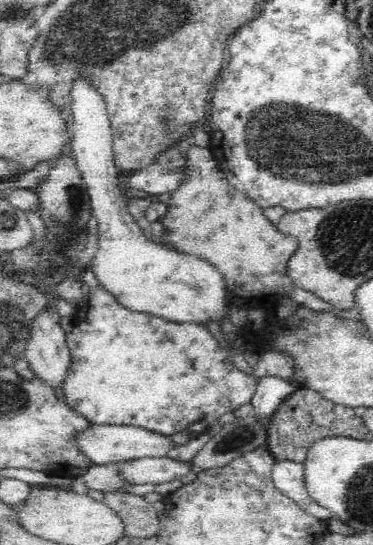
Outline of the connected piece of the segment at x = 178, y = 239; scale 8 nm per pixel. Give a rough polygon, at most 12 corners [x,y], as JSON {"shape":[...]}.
{"shape":[[192,145],[160,243],[222,272],[230,303],[295,287],[298,238]]}

